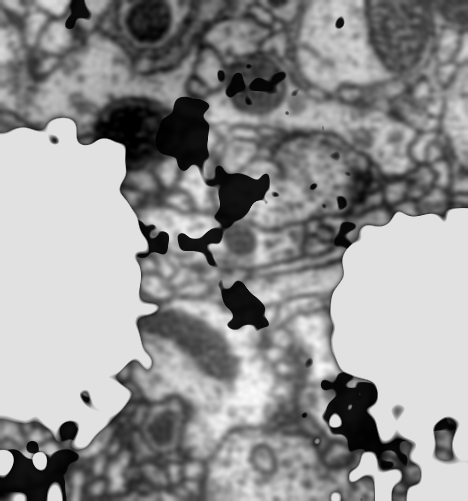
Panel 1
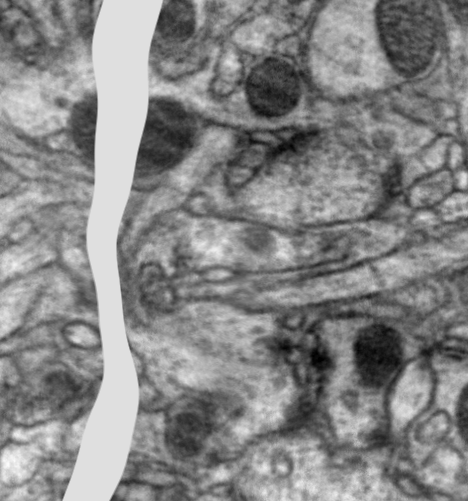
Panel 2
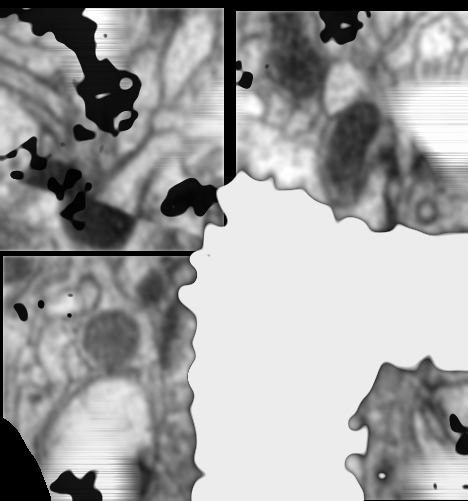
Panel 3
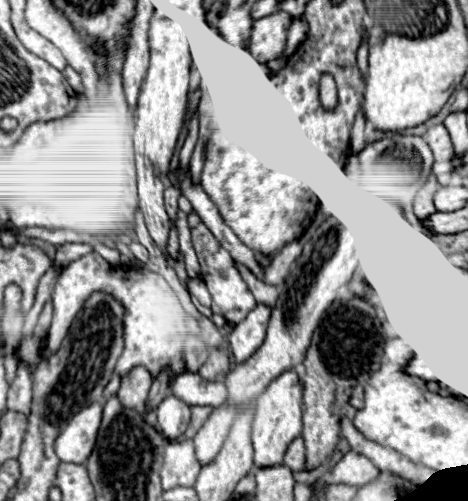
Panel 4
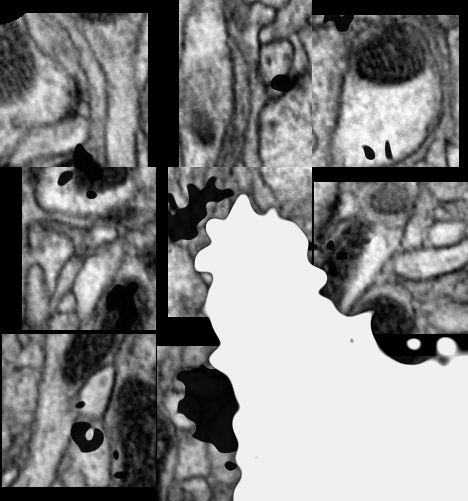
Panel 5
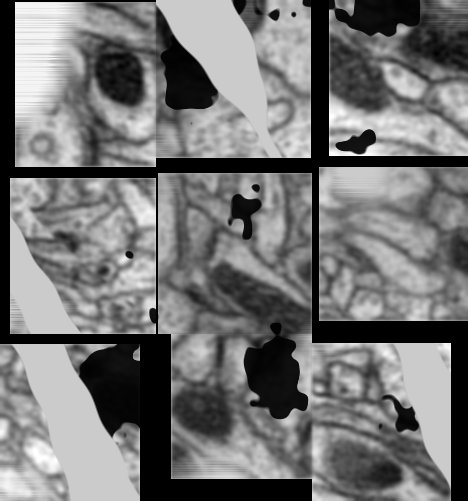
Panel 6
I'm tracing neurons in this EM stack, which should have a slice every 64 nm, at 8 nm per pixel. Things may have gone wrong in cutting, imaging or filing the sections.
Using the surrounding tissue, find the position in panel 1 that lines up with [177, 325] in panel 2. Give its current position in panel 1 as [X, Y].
[173, 324]

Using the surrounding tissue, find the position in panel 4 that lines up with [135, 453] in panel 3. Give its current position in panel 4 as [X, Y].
[389, 39]

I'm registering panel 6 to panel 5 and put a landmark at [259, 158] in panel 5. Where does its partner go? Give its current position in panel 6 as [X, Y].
[32, 240]

